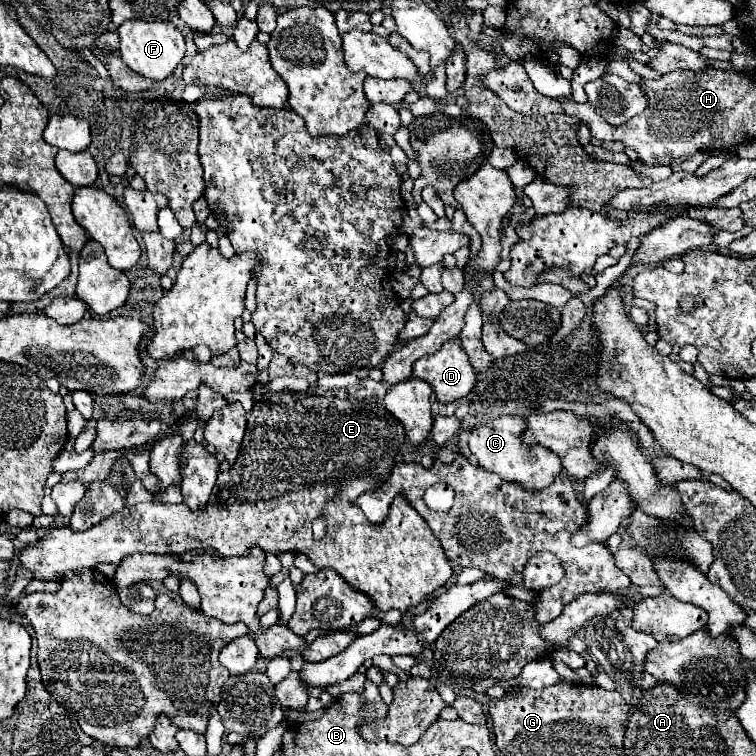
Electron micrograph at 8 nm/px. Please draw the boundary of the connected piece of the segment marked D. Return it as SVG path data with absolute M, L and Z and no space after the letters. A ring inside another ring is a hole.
M448 341L434 355L418 359L414 363L414 377L430 383L440 403L464 399L476 383L468 355L456 341Z

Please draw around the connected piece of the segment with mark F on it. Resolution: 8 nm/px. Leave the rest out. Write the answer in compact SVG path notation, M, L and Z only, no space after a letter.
M140 19L124 21L118 27L118 35L120 35L120 51L122 51L124 63L132 71L136 71L152 81L162 81L166 77L170 77L174 73L174 69L180 65L184 51L186 51L186 41L184 41L180 29L170 21L160 21L160 23L148 23L148 21L140 21Z

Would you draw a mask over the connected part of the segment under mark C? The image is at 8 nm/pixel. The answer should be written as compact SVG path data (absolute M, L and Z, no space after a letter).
M508 415L498 417L494 421L484 423L478 429L474 429L470 433L468 445L470 445L470 451L474 453L474 457L478 459L478 465L482 469L496 473L504 481L520 483L522 489L528 489L534 493L534 491L540 491L540 489L552 485L554 477L558 477L562 473L562 463L552 451L548 451L540 445L526 447L520 441L520 435L524 429L526 429L526 421L520 417L508 417Z

